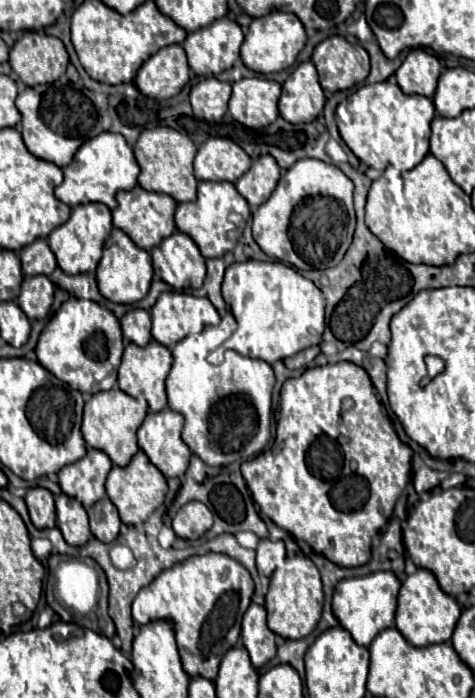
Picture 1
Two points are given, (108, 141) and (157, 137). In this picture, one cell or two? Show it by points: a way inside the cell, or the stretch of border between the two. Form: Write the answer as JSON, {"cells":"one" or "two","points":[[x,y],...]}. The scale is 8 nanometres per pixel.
{"cells":"two","points":[[133,147],[133,153],[136,157],[136,162],[138,163],[140,169],[140,175],[137,179],[137,185]]}

